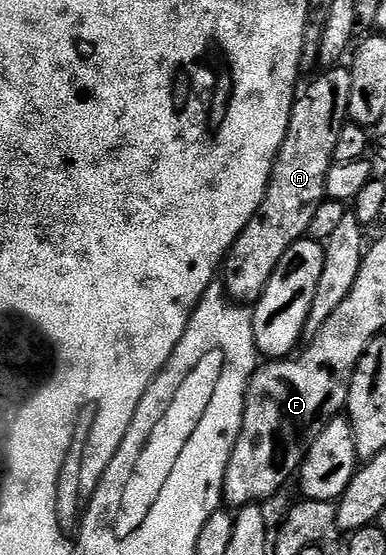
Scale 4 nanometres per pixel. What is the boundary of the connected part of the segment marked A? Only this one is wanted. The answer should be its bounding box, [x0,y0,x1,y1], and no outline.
[224,68,352,304]

